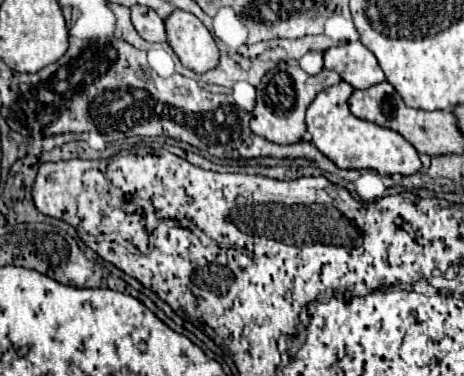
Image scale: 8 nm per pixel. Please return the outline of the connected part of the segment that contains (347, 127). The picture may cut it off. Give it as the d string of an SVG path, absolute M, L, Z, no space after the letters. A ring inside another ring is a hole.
M339 82L335 86L329 86L327 90L321 90L311 106L307 108L307 130L313 136L313 144L339 168L347 170L375 170L381 176L391 174L417 174L421 168L421 160L417 150L407 142L401 134L397 134L391 128L383 128L373 122L365 122L355 118L349 112L347 100L353 94L353 86L347 82Z

